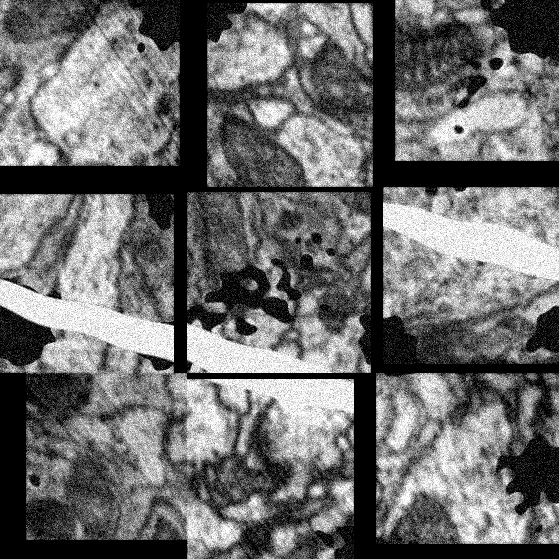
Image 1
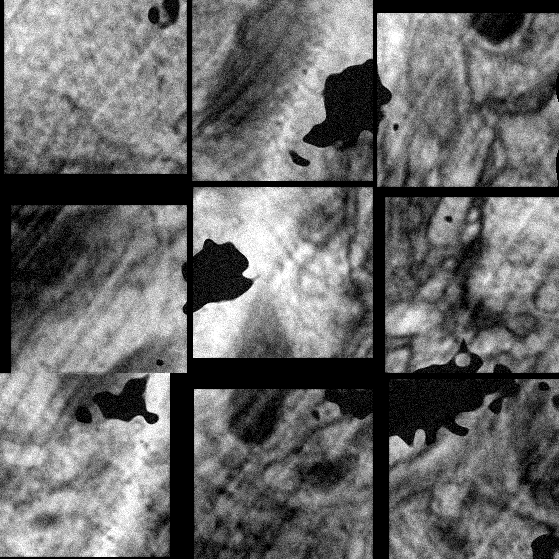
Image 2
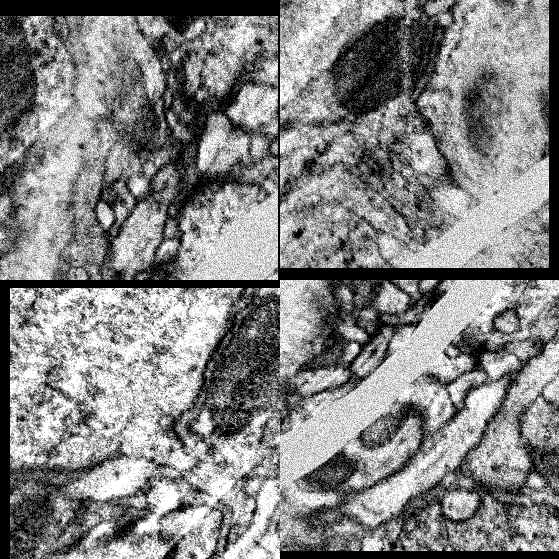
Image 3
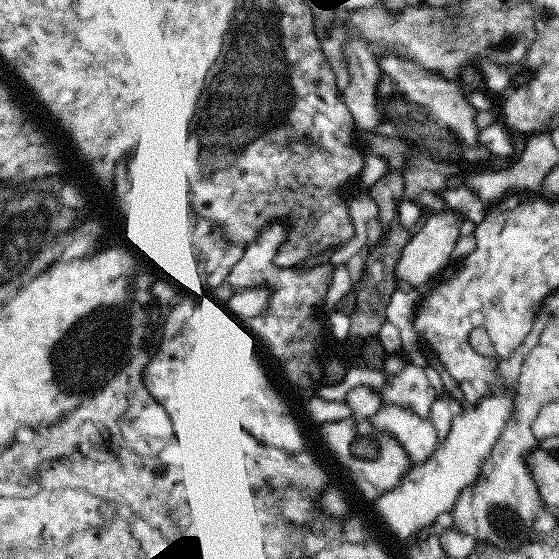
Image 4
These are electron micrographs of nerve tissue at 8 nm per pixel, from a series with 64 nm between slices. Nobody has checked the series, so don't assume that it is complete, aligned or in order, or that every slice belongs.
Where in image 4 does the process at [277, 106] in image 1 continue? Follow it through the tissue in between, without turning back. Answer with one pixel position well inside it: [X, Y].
[458, 547]

